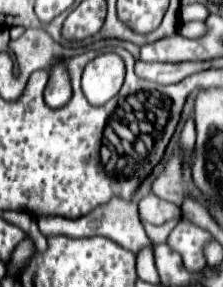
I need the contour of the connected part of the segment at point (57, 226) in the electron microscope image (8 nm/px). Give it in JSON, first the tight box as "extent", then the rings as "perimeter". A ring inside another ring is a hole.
{"extent":[38,199,152,253],"perimeter":[[[114,199],[94,211],[90,211],[88,215],[80,217],[80,219],[66,219],[66,217],[60,217],[60,215],[38,215],[38,227],[44,235],[66,235],[66,237],[94,237],[94,235],[102,235],[102,237],[108,237],[112,241],[116,241],[118,245],[122,245],[124,249],[132,251],[132,253],[138,253],[142,247],[146,245],[152,245],[150,239],[146,237],[144,233],[144,227],[140,223],[140,217],[138,217],[138,205],[132,201],[132,203],[126,203],[122,199]]]}

